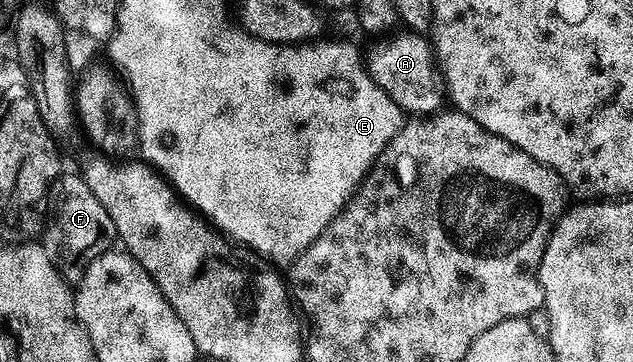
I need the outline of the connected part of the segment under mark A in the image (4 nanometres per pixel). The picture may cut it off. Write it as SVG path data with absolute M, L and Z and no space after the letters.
M419 34L394 35L388 42L383 42L380 48L375 48L366 57L367 73L377 82L389 98L405 114L415 118L427 118L438 113L445 104L445 85L441 73L435 63L433 49L426 39Z

